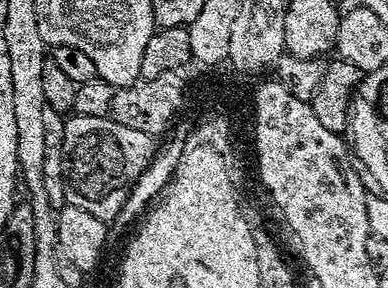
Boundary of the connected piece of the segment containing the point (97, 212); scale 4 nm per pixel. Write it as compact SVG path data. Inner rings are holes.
M71 113L64 124L64 148L68 159L66 180L73 205L84 208L84 212L92 212L92 216L110 224L124 208L125 201L128 200L133 186L140 180L141 174L150 166L155 155L156 142L151 135L136 132L136 128L128 128L109 116L101 118Z

